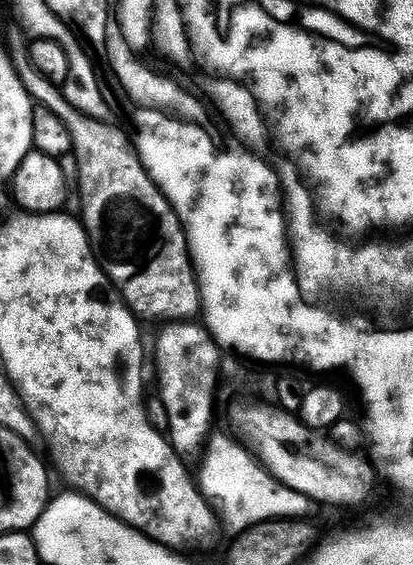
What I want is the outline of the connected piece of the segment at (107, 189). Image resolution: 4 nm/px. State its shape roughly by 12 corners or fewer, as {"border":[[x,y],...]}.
{"border":[[27,60],[66,126],[82,225],[137,319],[187,323],[200,283],[176,209],[133,139]]}

